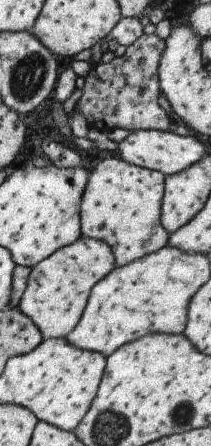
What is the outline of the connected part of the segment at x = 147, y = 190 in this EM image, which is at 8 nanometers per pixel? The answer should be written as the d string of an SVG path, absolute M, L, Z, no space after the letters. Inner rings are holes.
M106 158L89 174L80 206L84 237L106 242L115 256L116 267L153 254L168 245L169 233L161 224L161 202L165 175L160 171L130 164L122 158Z

